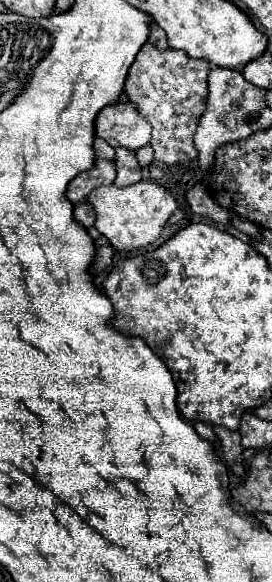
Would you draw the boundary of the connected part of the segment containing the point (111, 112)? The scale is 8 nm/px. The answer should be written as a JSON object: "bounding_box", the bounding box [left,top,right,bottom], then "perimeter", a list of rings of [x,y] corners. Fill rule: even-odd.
{"bounding_box":[95,101,151,149],"perimeter":[[[131,101],[107,105],[95,119],[95,135],[111,147],[139,149],[151,141],[151,125],[139,115]]]}

